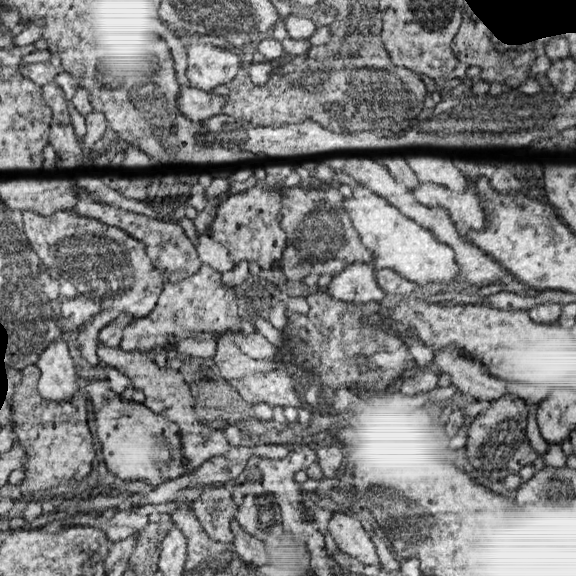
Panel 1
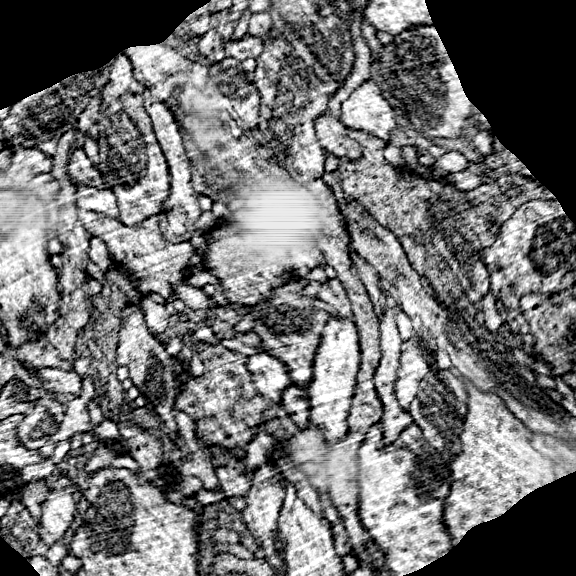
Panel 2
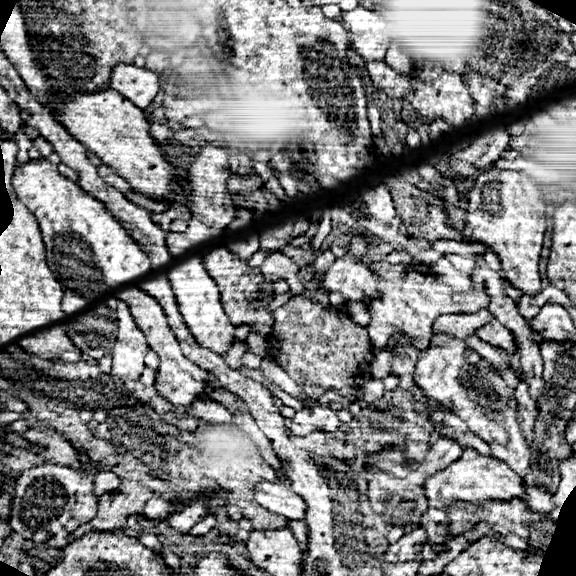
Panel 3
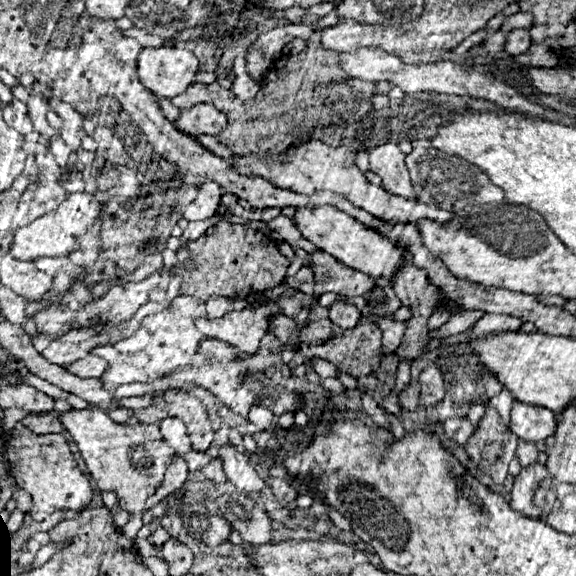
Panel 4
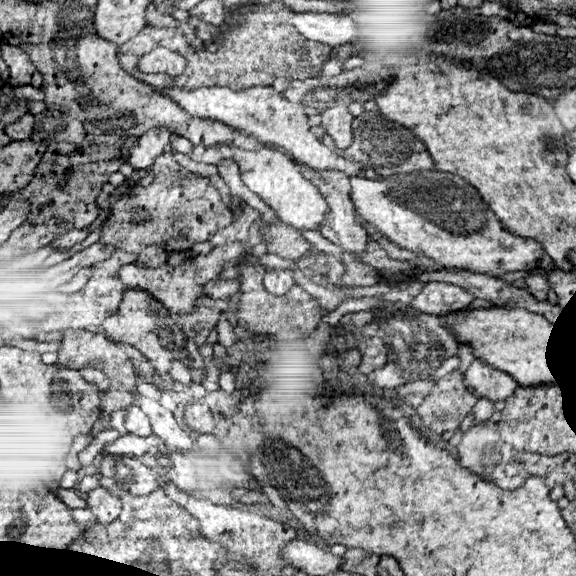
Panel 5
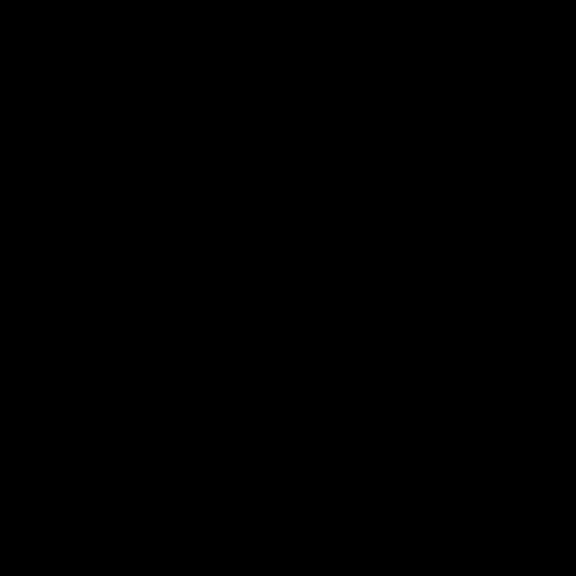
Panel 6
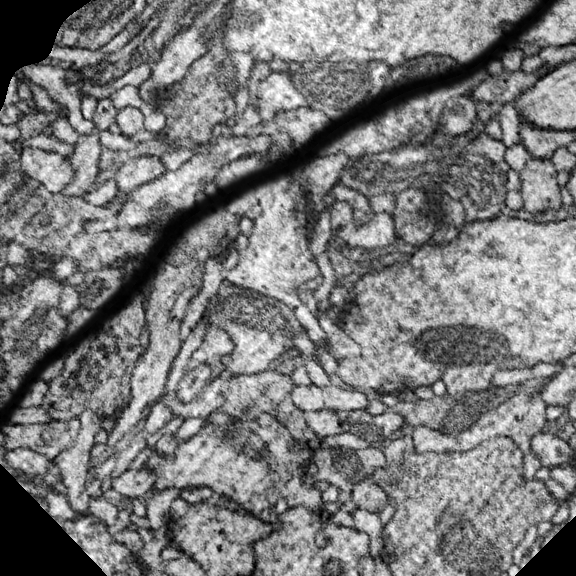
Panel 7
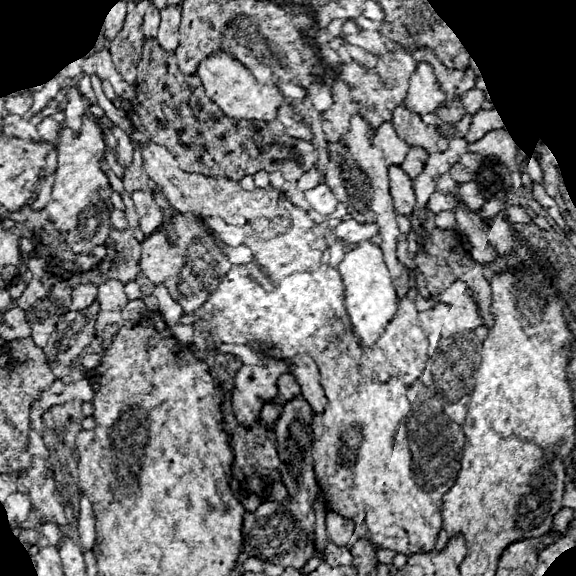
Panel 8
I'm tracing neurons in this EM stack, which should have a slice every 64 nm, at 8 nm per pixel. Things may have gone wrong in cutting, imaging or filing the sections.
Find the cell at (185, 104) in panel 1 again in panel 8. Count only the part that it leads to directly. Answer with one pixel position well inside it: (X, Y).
(400, 186)

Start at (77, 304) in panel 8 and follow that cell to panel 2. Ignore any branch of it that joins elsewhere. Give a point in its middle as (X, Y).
(58, 381)

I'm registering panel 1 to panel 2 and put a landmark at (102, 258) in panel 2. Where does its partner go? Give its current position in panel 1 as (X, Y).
(162, 349)

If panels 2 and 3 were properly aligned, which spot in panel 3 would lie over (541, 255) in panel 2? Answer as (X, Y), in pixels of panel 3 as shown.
(51, 483)

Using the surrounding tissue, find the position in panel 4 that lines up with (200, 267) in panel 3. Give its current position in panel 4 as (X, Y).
(370, 274)

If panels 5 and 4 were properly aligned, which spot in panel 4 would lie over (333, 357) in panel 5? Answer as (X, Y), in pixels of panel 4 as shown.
(394, 386)

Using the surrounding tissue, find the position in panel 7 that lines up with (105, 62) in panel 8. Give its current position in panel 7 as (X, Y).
(66, 460)

